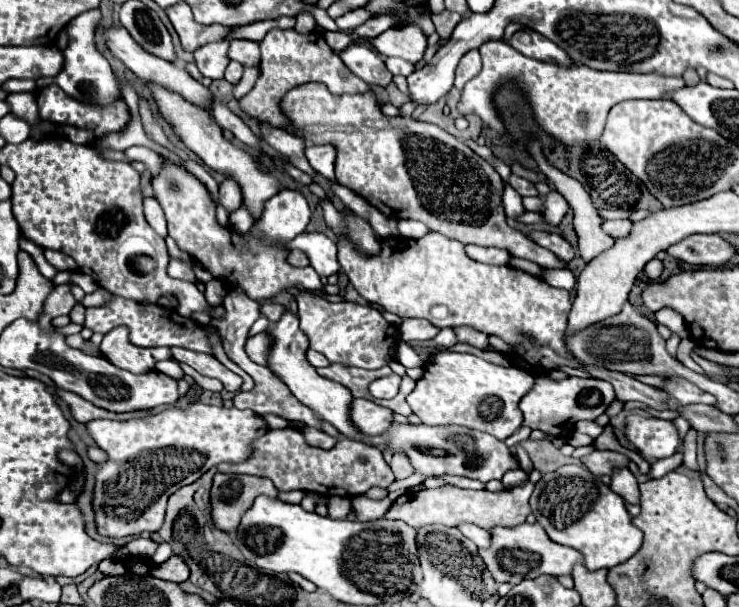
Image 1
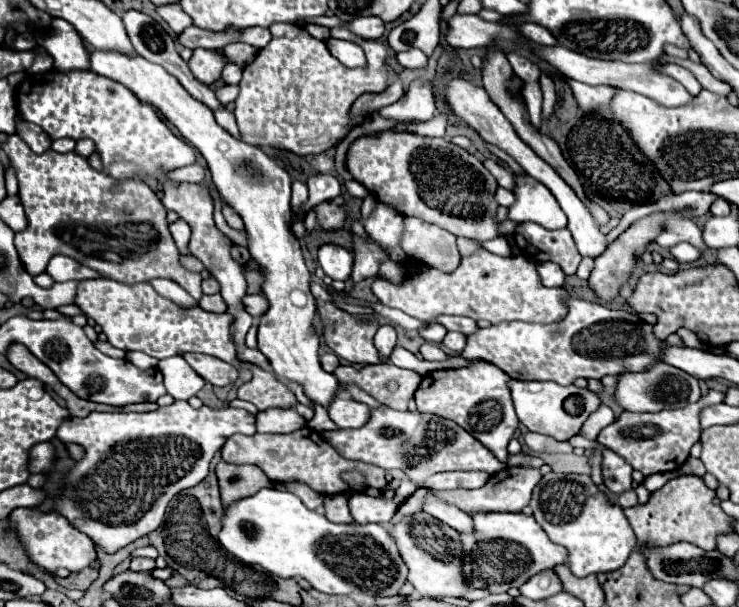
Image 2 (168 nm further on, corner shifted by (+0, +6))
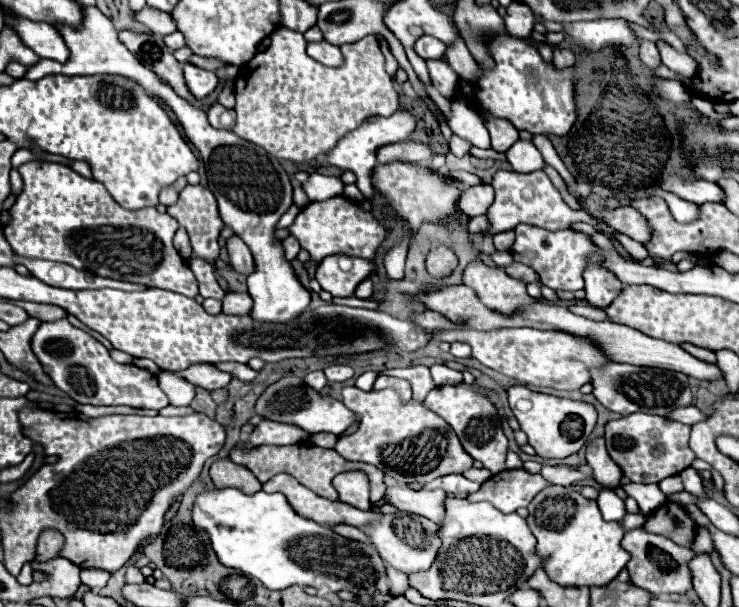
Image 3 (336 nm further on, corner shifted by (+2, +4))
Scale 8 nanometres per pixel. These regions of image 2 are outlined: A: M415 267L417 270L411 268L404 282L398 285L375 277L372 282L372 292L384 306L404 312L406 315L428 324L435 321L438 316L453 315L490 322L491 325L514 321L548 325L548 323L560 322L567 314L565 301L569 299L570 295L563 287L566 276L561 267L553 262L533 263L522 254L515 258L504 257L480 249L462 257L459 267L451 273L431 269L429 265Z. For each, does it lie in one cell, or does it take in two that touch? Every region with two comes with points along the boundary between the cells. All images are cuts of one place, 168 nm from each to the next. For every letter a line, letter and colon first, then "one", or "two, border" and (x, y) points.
A: two, border (536, 263), (535, 269), (542, 283), (550, 287), (562, 287)

